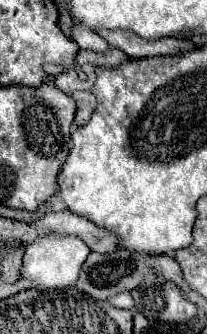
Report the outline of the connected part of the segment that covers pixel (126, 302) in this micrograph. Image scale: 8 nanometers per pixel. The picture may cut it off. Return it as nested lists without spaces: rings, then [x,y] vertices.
[[[120,293],[120,295],[116,295],[114,299],[108,299],[108,303],[110,303],[112,307],[118,307],[118,309],[134,309],[132,295],[130,295],[130,293]]]

